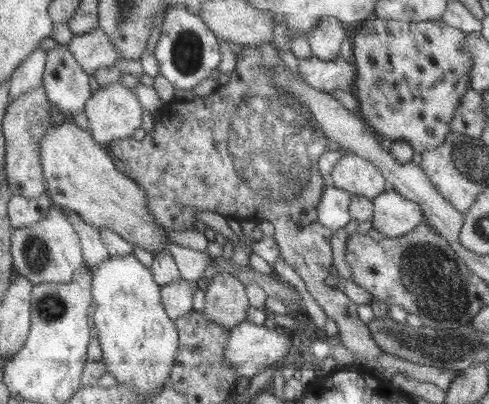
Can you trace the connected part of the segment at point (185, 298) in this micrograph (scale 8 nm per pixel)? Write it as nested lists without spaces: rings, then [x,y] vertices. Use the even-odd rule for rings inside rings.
[[[183,278],[176,283],[161,287],[161,299],[170,319],[177,320],[192,310],[195,292],[201,288],[198,282]]]

